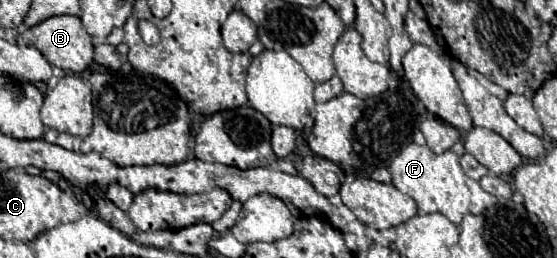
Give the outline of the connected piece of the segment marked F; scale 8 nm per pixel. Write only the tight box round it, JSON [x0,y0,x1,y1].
[389,142,495,224]

